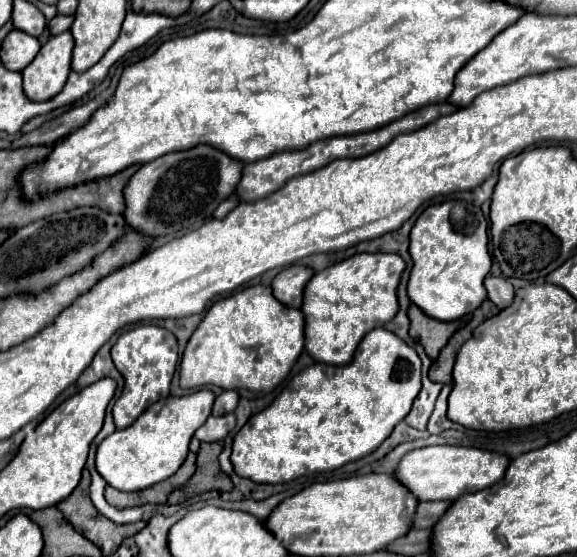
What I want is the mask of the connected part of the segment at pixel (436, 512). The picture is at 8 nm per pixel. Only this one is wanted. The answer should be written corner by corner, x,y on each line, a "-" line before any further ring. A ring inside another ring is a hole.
428,501
428,503
422,503
418,507
418,513
416,513
416,523
414,523
414,529
428,529
428,527
434,527
438,523
438,519
450,509
454,501

